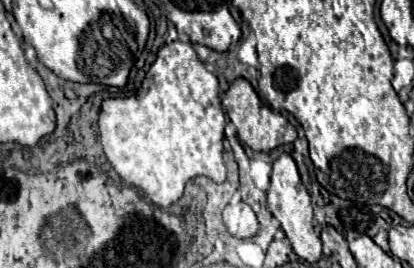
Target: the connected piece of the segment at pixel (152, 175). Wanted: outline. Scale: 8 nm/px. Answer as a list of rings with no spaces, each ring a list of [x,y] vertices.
[[[178,39],[160,47],[160,53],[156,55],[156,61],[148,69],[146,79],[142,81],[136,95],[104,99],[98,119],[100,141],[106,159],[112,163],[116,173],[126,183],[140,187],[156,205],[162,207],[176,203],[182,197],[186,183],[198,175],[206,175],[216,183],[226,179],[226,165],[222,159],[224,127],[226,115],[220,105],[220,87],[216,75],[198,61],[192,43]]]

